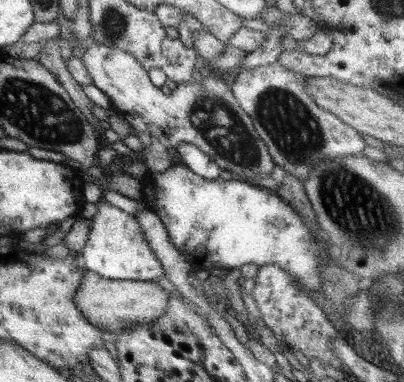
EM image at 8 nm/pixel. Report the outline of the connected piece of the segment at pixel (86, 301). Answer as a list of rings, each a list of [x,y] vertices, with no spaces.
[[[87,270],[75,292],[74,302],[83,317],[93,324],[93,327],[119,333],[138,323],[149,323],[161,317],[166,312],[170,295],[171,293],[156,282],[110,280]]]

